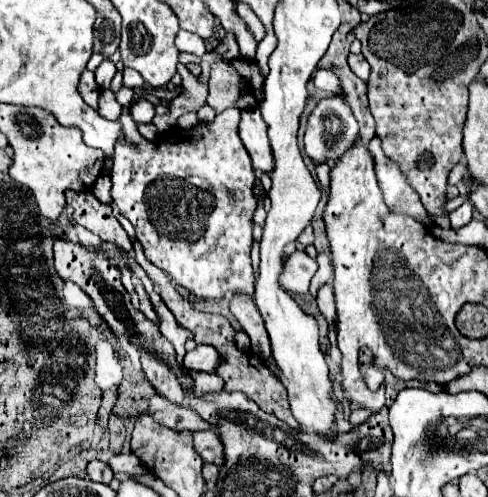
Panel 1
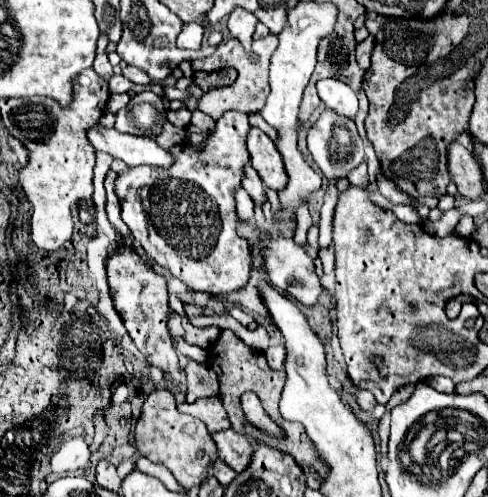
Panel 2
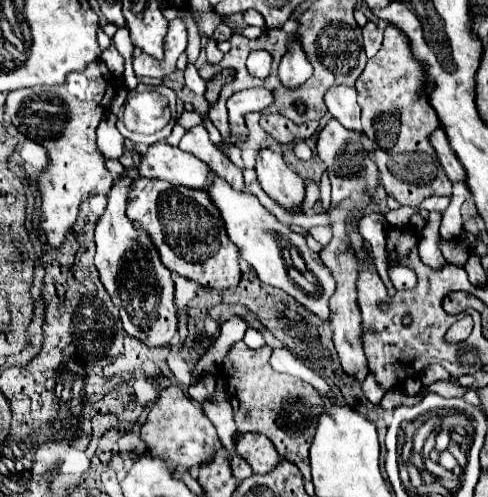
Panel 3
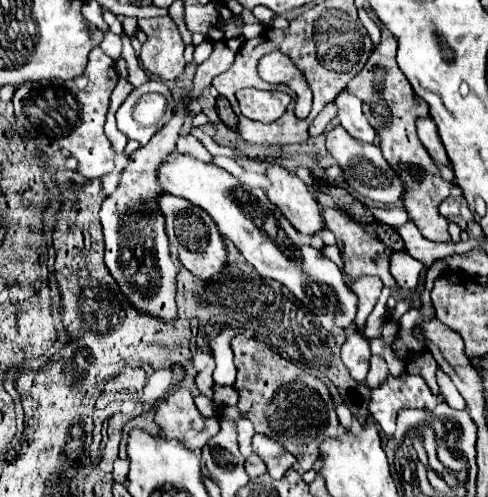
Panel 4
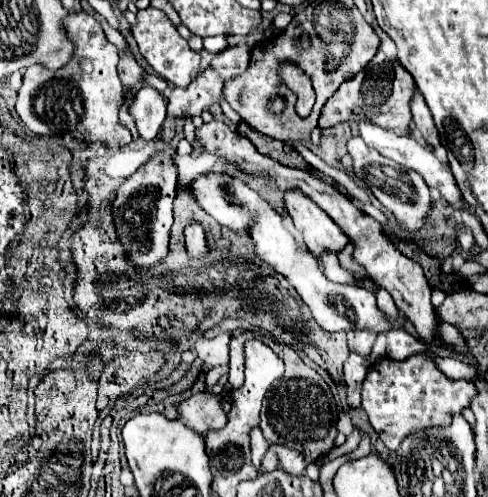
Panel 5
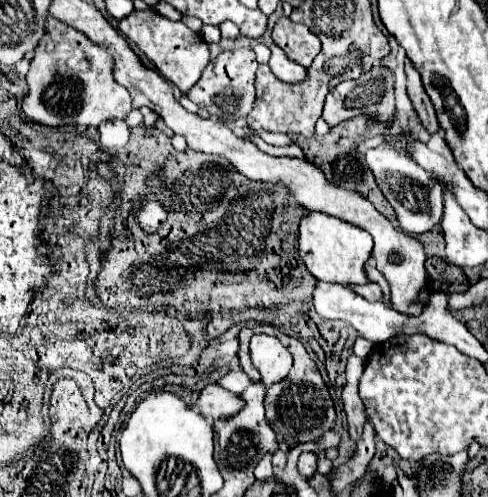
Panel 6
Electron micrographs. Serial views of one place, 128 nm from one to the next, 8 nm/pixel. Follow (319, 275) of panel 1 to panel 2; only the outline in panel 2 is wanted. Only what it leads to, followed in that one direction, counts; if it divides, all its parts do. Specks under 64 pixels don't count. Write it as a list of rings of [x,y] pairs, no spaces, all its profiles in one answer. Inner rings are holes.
[[[324,110],[318,122],[314,124],[314,128],[308,132],[308,150],[328,180],[328,192],[324,194],[324,206],[322,206],[322,218],[320,218],[320,248],[324,248],[332,242],[332,216],[340,194],[336,184],[338,180],[346,178],[350,170],[354,170],[364,162],[364,144],[362,144],[362,138],[358,136],[354,120],[348,120],[330,110]]]

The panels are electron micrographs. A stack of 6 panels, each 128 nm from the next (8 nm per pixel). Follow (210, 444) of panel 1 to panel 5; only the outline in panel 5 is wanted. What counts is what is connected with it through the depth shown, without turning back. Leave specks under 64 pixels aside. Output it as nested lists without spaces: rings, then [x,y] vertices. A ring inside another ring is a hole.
[[[272,444],[270,450],[278,454],[280,466],[284,468],[284,472],[288,472],[292,476],[302,476],[304,474],[306,460],[304,460],[302,452],[296,452],[296,450],[290,450],[290,448],[280,448],[278,444]]]

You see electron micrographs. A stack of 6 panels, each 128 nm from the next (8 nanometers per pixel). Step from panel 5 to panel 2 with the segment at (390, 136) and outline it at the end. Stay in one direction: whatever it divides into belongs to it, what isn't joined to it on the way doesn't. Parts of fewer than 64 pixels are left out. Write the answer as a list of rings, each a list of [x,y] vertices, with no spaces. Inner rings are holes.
[[[334,78],[320,80],[318,82],[318,96],[328,110],[332,110],[340,116],[352,118],[352,120],[356,118],[358,98],[356,98],[356,92],[348,84],[334,80]]]

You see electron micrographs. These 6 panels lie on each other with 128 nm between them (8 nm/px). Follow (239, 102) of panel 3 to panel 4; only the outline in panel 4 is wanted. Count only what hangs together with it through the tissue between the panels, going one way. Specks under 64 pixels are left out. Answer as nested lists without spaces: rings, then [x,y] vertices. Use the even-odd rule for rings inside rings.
[[[244,88],[236,92],[236,98],[240,102],[240,110],[248,118],[256,116],[282,116],[292,102],[292,96],[278,90],[254,90]]]

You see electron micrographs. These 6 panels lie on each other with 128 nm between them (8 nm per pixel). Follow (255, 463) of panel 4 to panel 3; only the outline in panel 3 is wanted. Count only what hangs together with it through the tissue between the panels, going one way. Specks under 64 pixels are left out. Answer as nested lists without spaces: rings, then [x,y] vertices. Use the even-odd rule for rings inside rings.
[[[240,456],[236,458],[232,458],[232,470],[234,470],[234,478],[238,478],[238,480],[246,480],[248,476],[252,476],[252,468],[248,468],[248,462],[246,460],[242,460]]]

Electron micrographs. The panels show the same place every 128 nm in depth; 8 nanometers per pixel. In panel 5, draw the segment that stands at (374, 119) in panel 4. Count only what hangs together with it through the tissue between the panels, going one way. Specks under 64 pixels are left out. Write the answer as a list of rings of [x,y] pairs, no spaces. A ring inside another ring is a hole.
[[[378,52],[360,74],[356,74],[352,80],[342,84],[342,88],[338,88],[334,96],[324,104],[318,126],[330,128],[334,124],[348,122],[352,118],[352,120],[376,122],[378,126],[384,128],[400,128],[402,132],[406,132],[412,120],[410,98],[414,94],[414,88],[416,88],[414,80],[404,70],[404,66],[396,60],[386,58],[384,52]]]

